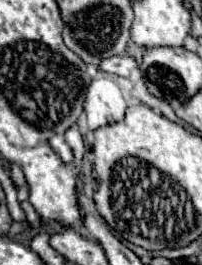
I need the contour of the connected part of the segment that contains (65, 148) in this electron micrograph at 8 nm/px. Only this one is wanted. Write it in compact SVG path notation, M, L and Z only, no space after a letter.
M55 135L55 137L51 137L49 143L51 143L53 151L55 151L65 163L71 163L71 161L73 161L73 151L71 151L71 147L67 145L67 141L65 141L63 135Z

